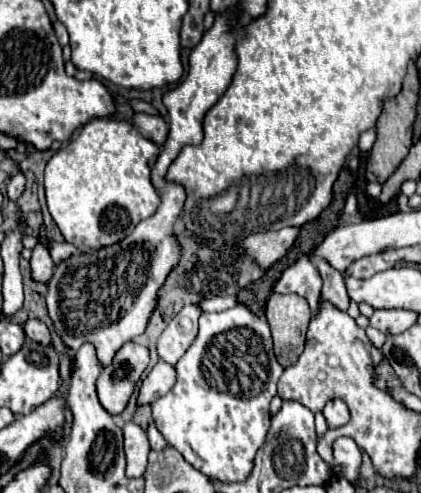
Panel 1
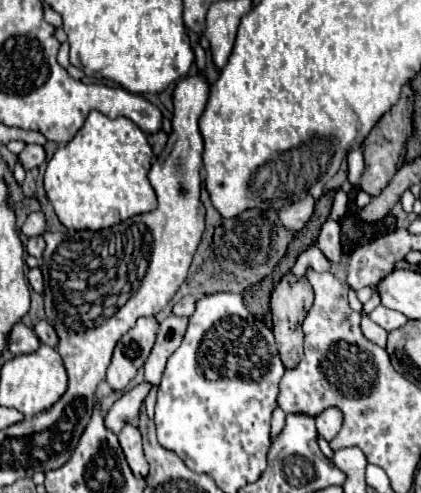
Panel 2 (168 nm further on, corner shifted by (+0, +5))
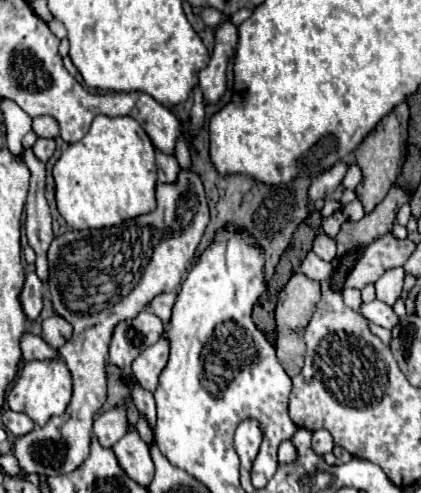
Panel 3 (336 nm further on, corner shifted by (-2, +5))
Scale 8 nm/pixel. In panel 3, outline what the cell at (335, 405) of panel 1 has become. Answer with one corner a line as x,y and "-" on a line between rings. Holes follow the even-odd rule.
328,430
312,432
312,450
318,456
324,456
326,452
332,452
332,448
334,448
334,442
332,442
332,436
330,436

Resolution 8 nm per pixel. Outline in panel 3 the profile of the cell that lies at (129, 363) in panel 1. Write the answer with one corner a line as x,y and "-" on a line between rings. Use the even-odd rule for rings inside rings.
140,312
136,318
116,324
110,340
108,362
128,372
132,360
142,350
158,342
162,330
164,330
162,320
152,312

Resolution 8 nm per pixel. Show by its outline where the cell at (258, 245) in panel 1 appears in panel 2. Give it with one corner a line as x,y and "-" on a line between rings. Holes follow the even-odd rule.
306,196
298,204
290,204
288,208
284,208
280,212
280,224
282,224
282,228
290,230
292,234
296,234
310,220
312,210
314,210
314,198
312,196

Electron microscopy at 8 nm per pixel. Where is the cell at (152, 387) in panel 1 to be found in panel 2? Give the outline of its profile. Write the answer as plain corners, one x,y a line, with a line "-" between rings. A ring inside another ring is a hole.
140,382
138,386
134,386
132,390
128,390
126,394
122,394
120,400
114,402
114,406
108,410
104,422
112,432
120,432
124,424
128,424
132,418
136,418
140,414
140,408
146,400
146,396
150,394
152,384
150,382

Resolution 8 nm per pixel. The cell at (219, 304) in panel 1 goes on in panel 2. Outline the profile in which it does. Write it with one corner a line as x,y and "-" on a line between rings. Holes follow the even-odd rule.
184,296
176,306
174,306
174,314
184,314
184,316
192,316
196,310
196,298
194,296

